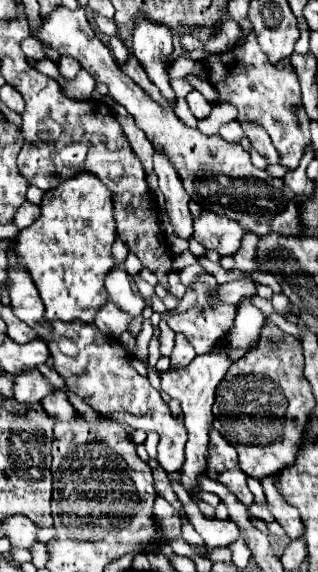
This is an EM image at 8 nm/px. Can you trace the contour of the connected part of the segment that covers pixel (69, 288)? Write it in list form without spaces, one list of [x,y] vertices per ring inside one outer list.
[[[81,172],[57,188],[43,194],[41,216],[29,228],[17,234],[17,252],[21,264],[27,268],[33,284],[39,290],[39,296],[45,304],[45,318],[47,320],[61,320],[73,322],[81,320],[93,324],[93,318],[101,306],[107,304],[107,292],[103,286],[105,274],[111,272],[115,266],[111,246],[115,242],[115,220],[113,220],[113,202],[111,192],[89,172]]]

